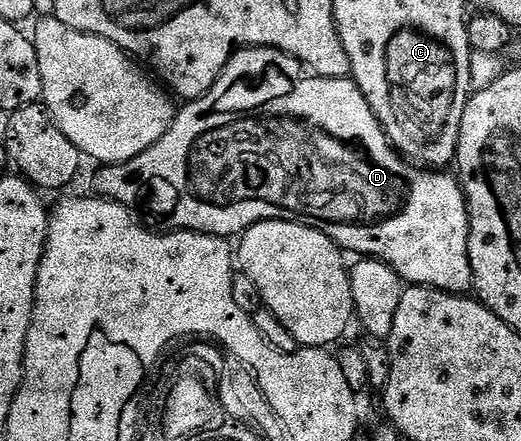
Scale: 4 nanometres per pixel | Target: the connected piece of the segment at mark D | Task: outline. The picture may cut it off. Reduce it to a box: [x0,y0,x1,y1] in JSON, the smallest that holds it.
[93,47,473,295]

